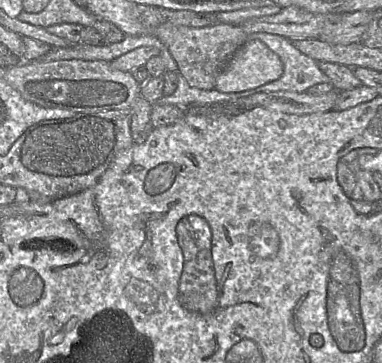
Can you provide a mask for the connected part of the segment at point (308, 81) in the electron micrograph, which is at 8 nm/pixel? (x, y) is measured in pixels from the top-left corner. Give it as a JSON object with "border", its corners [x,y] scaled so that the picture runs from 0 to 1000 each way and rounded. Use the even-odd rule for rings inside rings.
{"border":[[[670,88],[649,96],[649,105],[683,110],[743,176],[743,198],[728,220],[647,248],[654,251],[654,264],[678,253],[720,251],[788,256],[827,231],[864,226],[861,212],[835,187],[830,168],[791,146],[757,107],[699,88]]]}

